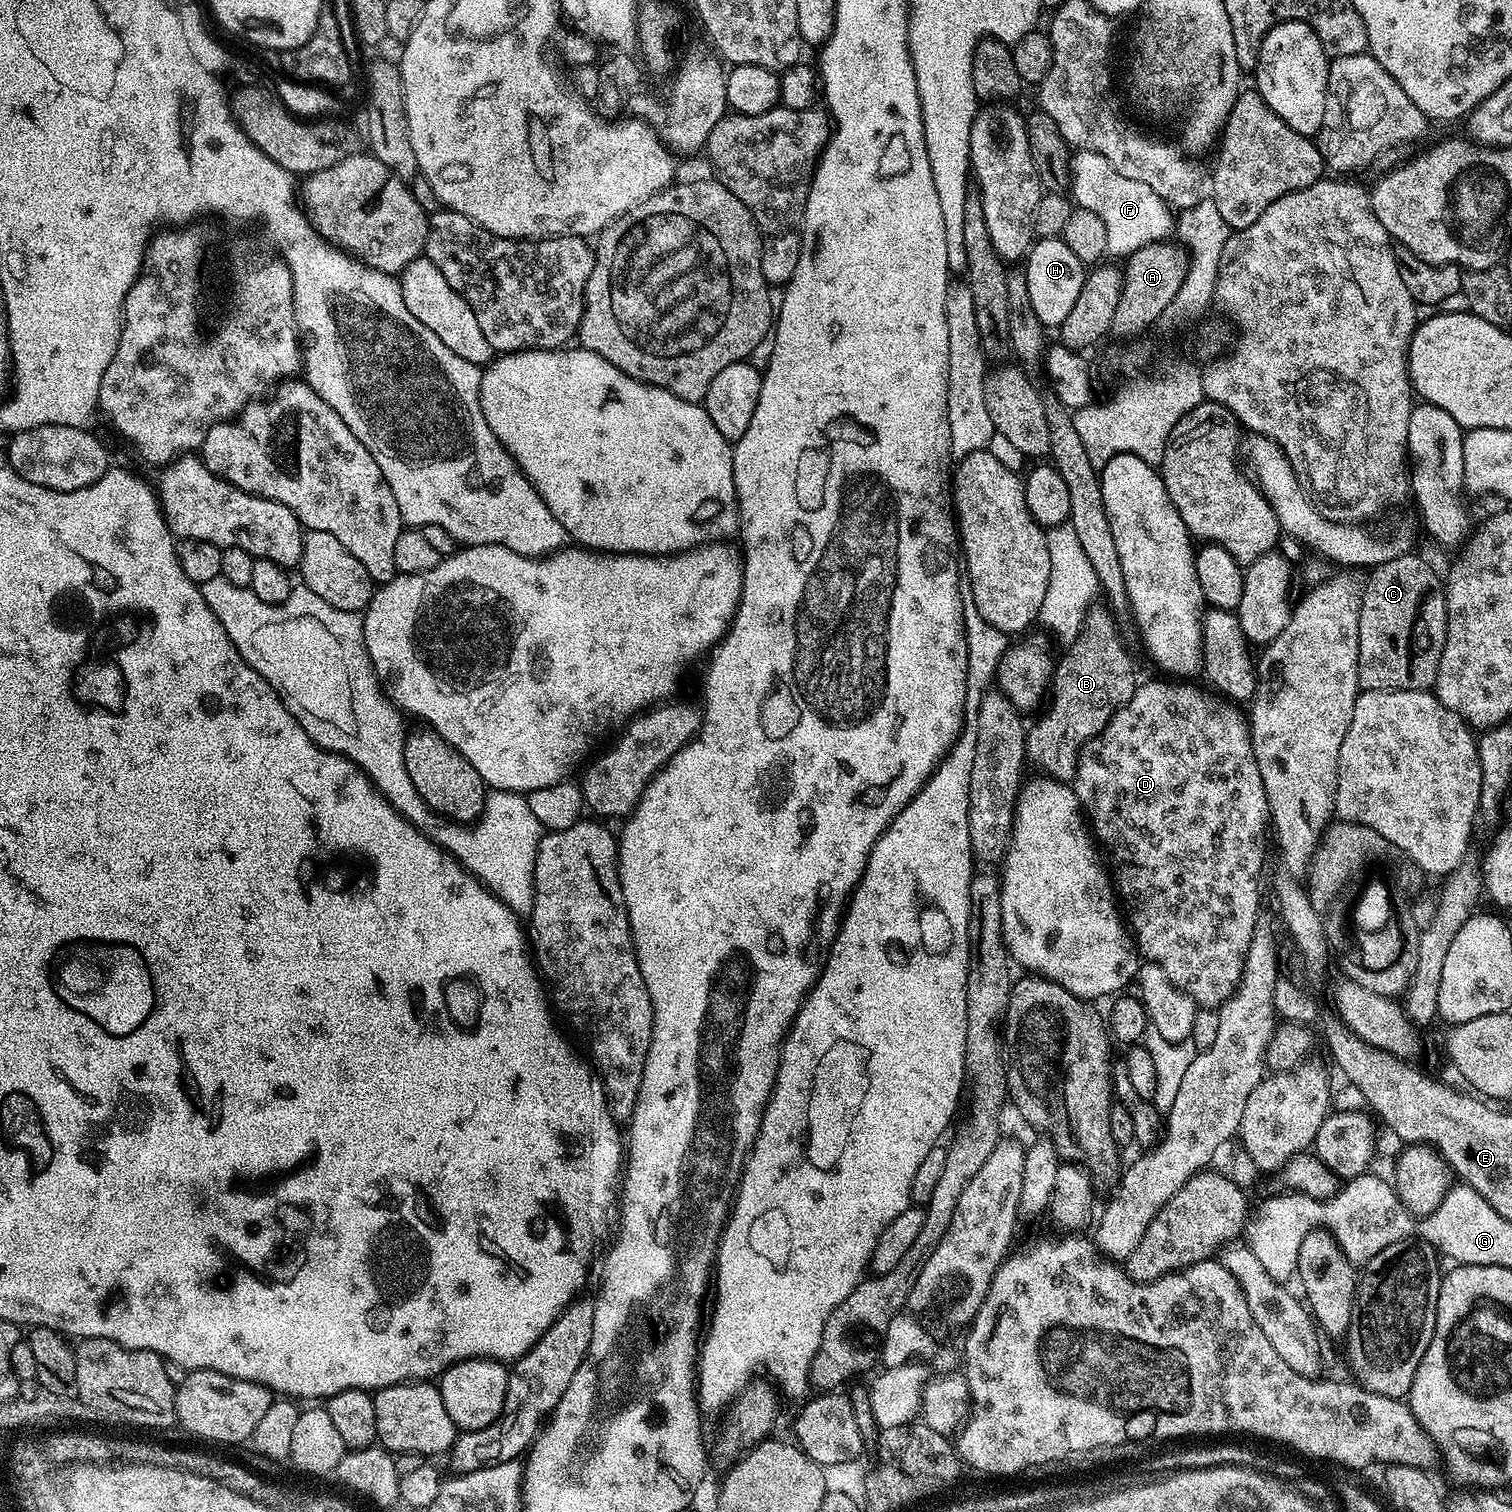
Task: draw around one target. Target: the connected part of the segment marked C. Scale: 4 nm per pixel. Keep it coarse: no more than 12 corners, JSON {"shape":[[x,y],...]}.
{"shape":[[1411,550],[1367,573],[1358,682],[1405,687],[1411,630],[1436,572]]}

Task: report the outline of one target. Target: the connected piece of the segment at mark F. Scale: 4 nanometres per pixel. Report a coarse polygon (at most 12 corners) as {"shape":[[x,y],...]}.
{"shape":[[1102,154],[1072,158],[1071,199],[1113,257],[1173,235],[1174,212]]}

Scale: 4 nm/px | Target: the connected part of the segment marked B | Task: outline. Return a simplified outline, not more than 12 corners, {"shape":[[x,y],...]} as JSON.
{"shape":[[1093,603],[1057,659],[1026,756],[1071,781],[1134,694],[1113,609]]}

